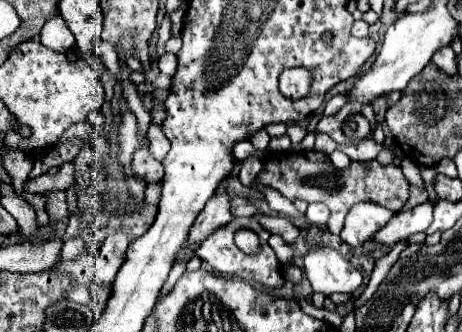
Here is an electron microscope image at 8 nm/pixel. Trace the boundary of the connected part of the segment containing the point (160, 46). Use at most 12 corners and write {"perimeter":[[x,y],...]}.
{"perimeter":[[165,16],[158,28],[157,58],[165,51],[171,38],[172,21]]}

